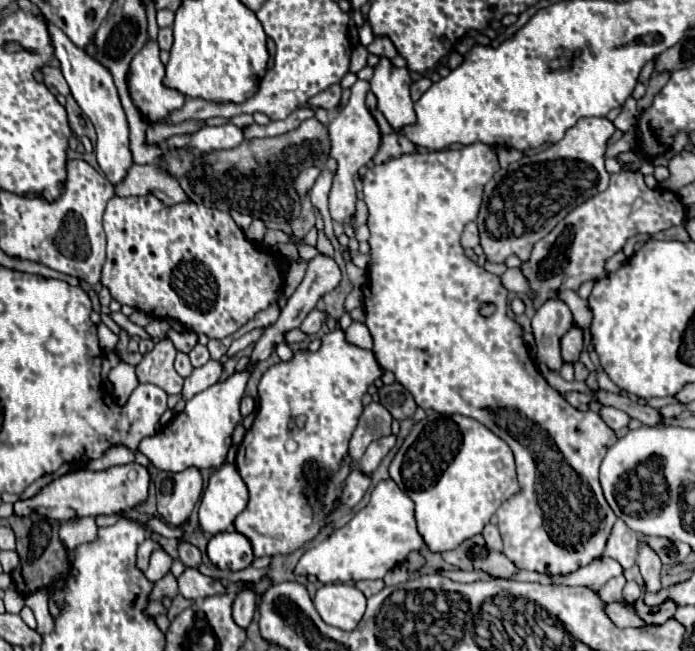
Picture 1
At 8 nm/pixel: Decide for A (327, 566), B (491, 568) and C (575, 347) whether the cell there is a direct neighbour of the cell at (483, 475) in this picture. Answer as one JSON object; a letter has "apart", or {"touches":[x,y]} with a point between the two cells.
{"A":{"touches":[413,510]},"B":{"touches":[460,543]},"C":"apart"}

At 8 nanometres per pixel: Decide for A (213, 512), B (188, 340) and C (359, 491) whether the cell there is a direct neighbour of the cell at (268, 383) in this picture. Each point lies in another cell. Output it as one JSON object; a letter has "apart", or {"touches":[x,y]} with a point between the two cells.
{"A":{"touches":[246,489]},"B":"apart","C":{"touches":[342,489]}}

